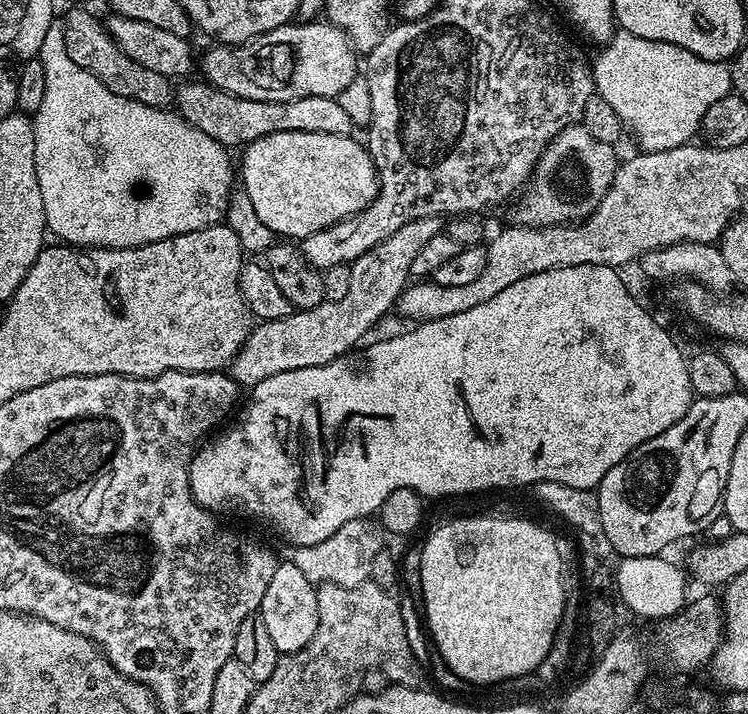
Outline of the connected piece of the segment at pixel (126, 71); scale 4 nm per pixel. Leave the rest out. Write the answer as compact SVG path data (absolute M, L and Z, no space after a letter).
M72 8L62 19L62 27L66 38L66 54L70 54L70 58L82 66L82 70L97 76L114 94L155 108L168 108L173 103L173 81L157 74L155 70L146 70L146 66L138 66L134 58L126 58L126 54L122 54L112 40L107 27L94 13L84 8Z

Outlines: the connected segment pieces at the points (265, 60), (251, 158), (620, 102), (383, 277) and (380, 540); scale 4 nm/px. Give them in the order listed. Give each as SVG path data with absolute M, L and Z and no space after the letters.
M289 22L244 44L212 47L216 48L210 49L201 60L200 57L198 60L198 68L204 71L203 79L218 90L258 102L290 102L294 98L307 96L335 97L342 90L346 90L348 83L354 82L358 75L356 49L352 47L342 29L327 22Z
M283 132L266 134L243 149L244 157L238 160L238 180L242 190L250 198L250 203L258 213L258 218L277 237L299 242L304 237L326 230L363 208L368 208L376 197L380 182L376 167L367 147L352 136L338 134L318 134L317 132Z
M620 30L599 51L592 64L595 95L610 102L614 114L618 114L625 129L630 136L632 132L644 152L661 152L689 143L695 137L692 135L701 131L706 110L710 110L718 98L726 98L732 92L732 70L727 63L698 58L698 54L690 54L690 50L682 50L682 46L670 42L638 38L638 34Z
M427 216L418 218L414 222L408 222L406 226L402 226L402 230L398 230L390 238L386 238L386 242L378 242L378 246L374 246L374 250L366 250L366 254L362 254L357 260L352 261L350 290L343 298L324 299L318 306L294 310L281 320L266 320L257 323L246 338L242 350L238 350L238 354L232 359L230 365L232 379L241 389L251 390L258 382L266 382L266 378L274 378L274 374L286 374L286 370L306 370L306 366L322 366L326 362L334 362L338 357L353 351L365 339L363 336L388 311L391 313L395 309L396 299L410 283L414 258L418 255L418 250L422 250L425 242L430 242L430 238L441 235L441 232L442 220L438 216Z
M363 516L354 518L354 522L346 522L346 526L338 526L330 538L318 542L314 546L293 547L290 562L306 574L306 578L314 585L333 584L357 588L360 584L369 583L374 566L375 556L385 551L386 533L375 519Z

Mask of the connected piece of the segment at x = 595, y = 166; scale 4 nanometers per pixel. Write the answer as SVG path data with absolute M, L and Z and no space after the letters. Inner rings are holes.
M583 123L562 129L540 155L536 169L528 179L524 201L512 212L511 223L522 228L549 228L584 220L606 198L618 167L617 149L598 142L584 129Z

